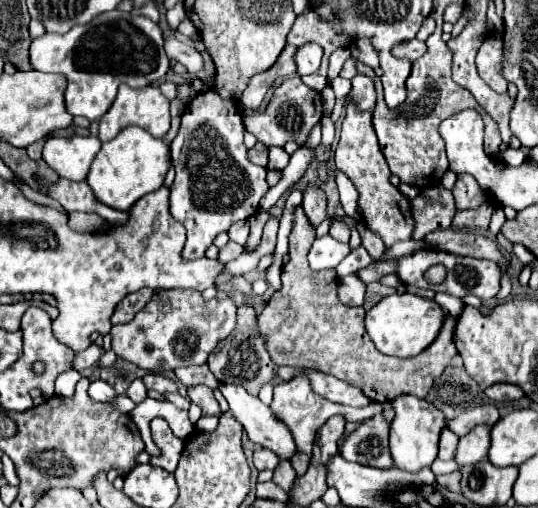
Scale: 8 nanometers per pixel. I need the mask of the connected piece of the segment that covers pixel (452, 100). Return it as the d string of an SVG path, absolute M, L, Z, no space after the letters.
M436 29L426 39L426 53L412 63L412 73L408 77L408 103L404 103L404 111L392 111L386 107L384 99L378 99L378 105L374 109L374 129L382 147L382 153L390 165L390 171L400 177L402 183L414 185L418 189L434 187L440 183L442 175L448 171L448 159L444 151L444 141L438 135L438 125L464 109L476 109L484 123L486 123L486 141L484 151L492 157L500 151L500 131L496 121L476 103L474 95L452 81L450 67L452 67L452 51L442 41L442 29Z

